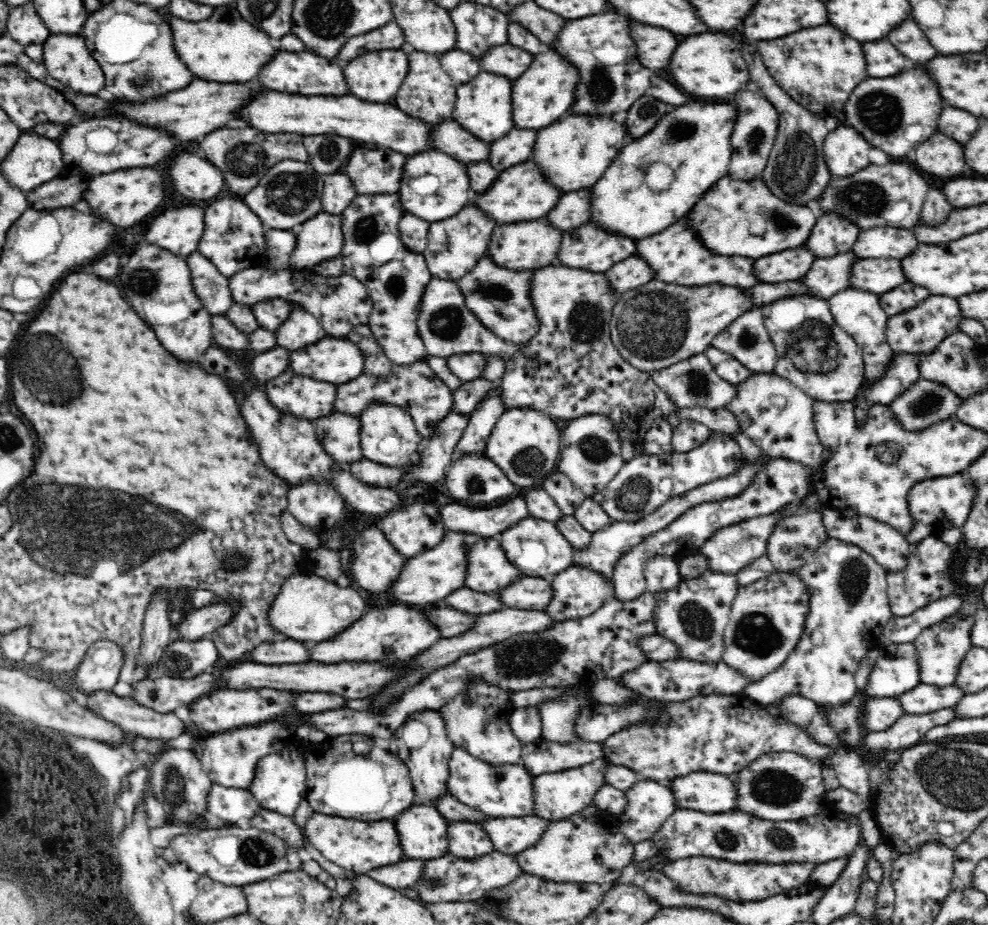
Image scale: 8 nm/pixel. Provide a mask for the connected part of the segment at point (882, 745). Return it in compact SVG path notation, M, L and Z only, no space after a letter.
M944 708L944 710L938 710L938 712L926 714L926 716L924 714L922 716L906 716L904 714L890 728L882 732L866 733L862 738L860 747L872 752L889 750L895 756L904 748L922 742L926 732L934 726L942 726L942 724L948 724L952 720L956 720L956 714L954 714L952 708Z

